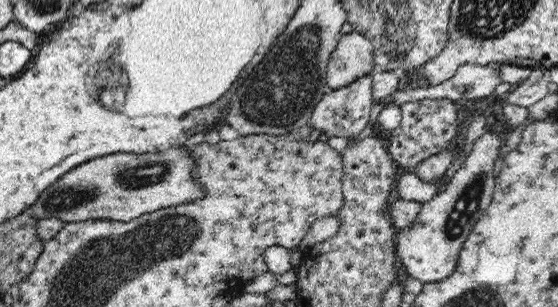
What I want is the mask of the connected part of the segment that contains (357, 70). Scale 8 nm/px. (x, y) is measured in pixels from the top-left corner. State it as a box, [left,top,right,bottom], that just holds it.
[326,32,376,90]

